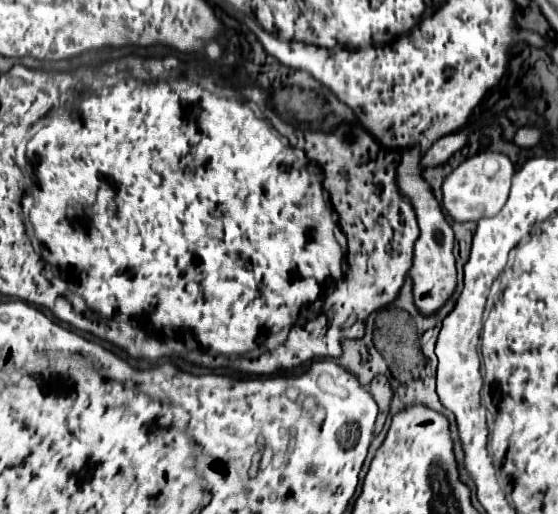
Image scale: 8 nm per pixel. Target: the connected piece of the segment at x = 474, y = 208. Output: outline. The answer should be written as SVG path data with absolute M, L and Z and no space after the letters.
M483 151L465 159L449 177L443 181L443 209L455 221L479 221L481 217L493 217L499 213L499 207L509 197L511 177L515 169L507 155Z

